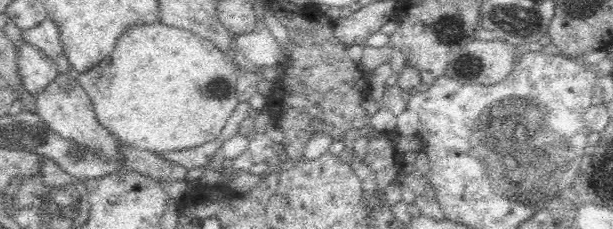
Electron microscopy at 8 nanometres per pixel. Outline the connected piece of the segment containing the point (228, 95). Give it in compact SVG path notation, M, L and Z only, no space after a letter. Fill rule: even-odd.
M140 25L118 38L114 52L75 78L92 102L98 122L122 144L156 156L164 152L189 150L216 140L225 129L238 101L238 67L226 59L209 39L168 25Z

